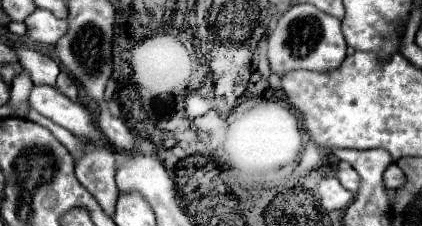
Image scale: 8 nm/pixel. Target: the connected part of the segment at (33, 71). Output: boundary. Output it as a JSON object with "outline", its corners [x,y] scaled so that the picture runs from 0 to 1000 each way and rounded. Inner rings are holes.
{"outline":[[[38,212],[38,239],[47,257],[47,283],[71,319],[81,372],[109,372],[133,389],[133,319],[142,319],[142,301],[118,248],[66,212]]]}

